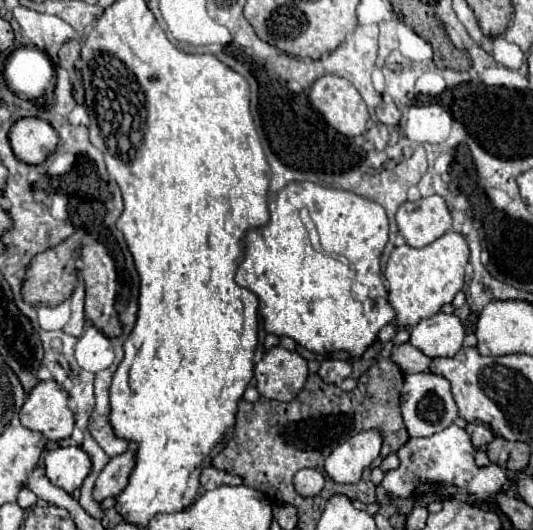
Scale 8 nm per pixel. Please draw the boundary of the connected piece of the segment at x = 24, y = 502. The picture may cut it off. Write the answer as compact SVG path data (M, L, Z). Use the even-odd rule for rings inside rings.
M24 487L24 489L20 491L20 495L18 495L18 505L20 505L22 509L30 509L32 505L36 505L36 501L38 501L38 497L36 497L28 487Z

